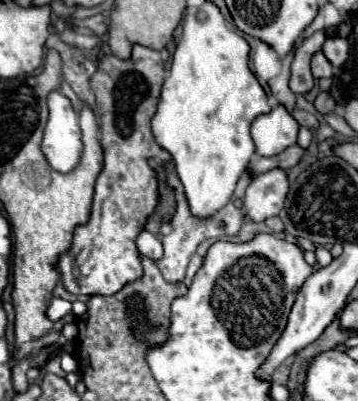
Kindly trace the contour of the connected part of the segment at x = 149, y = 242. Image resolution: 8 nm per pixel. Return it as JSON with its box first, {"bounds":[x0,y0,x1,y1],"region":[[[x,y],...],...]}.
{"bounds":[136,230,162,262],"region":[[[146,230],[138,236],[136,246],[138,246],[138,252],[142,256],[146,256],[146,258],[150,258],[154,262],[158,262],[162,258],[162,242],[160,242],[160,238],[150,234],[150,232],[146,232]]]}

